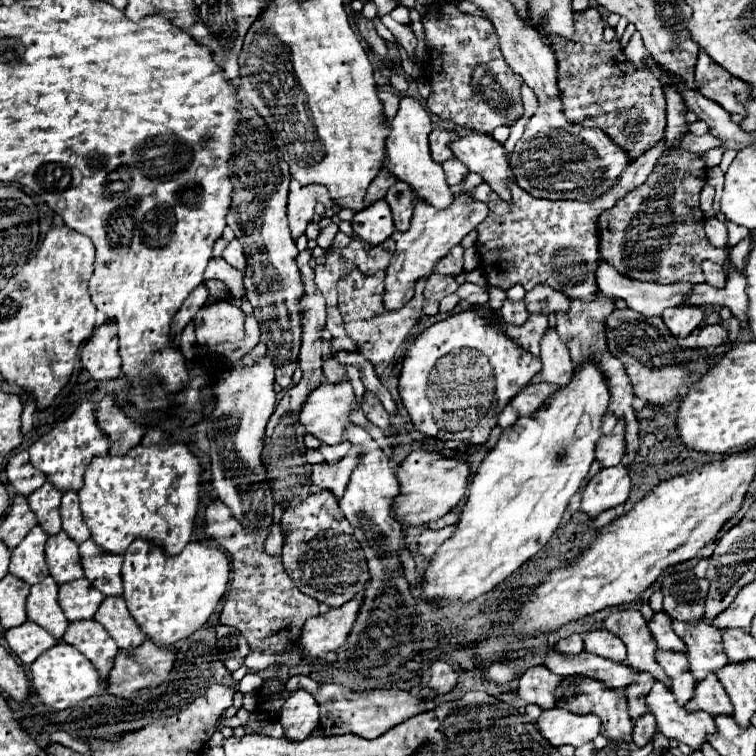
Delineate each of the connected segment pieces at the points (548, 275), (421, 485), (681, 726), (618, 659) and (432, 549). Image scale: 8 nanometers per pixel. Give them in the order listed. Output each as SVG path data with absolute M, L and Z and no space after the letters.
M666 141L658 143L654 151L642 155L638 163L630 163L630 167L626 167L626 171L622 171L618 177L618 183L614 183L604 195L586 203L536 199L512 181L508 183L512 195L510 203L500 199L498 193L488 187L488 183L474 187L470 195L476 201L484 201L490 209L488 217L476 227L476 249L480 253L480 267L488 285L510 289L512 285L520 283L526 291L530 291L534 285L544 283L570 299L580 299L584 303L592 301L600 293L596 285L596 269L602 261L596 221L604 209L612 209L614 203L618 203L622 197L646 181L646 177L654 171L654 163L662 151L666 151Z
M424 449L412 451L398 467L398 485L400 493L396 495L392 503L392 515L396 521L400 521L406 527L420 527L430 521L436 521L444 517L448 511L452 511L460 499L466 493L468 487L468 463L460 459L446 459L438 453L430 453Z
M662 681L654 683L650 695L646 697L646 705L658 721L658 731L668 739L686 743L692 751L700 751L702 745L708 743L708 735L716 733L712 715L706 715L706 711L688 713L676 703L672 691Z
M606 629L586 633L584 635L584 649L592 655L600 655L600 657L610 659L614 663L624 663L626 661L624 643Z
M451 525L439 530L424 529L420 533L420 541L418 541L418 547L420 547L420 553L430 559L432 553L436 553L436 549L440 547L440 543L444 543L446 539L450 538L454 531L456 530L456 525Z

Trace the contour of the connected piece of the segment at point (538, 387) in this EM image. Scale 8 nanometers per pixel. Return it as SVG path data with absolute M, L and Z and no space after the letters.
M536 383L536 385L528 385L520 391L520 395L516 395L510 405L522 415L522 417L530 417L534 415L538 409L544 407L544 403L550 399L550 395L554 395L560 387L550 385L550 383Z

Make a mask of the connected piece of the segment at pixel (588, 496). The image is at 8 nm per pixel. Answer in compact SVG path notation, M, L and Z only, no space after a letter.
M624 465L602 469L598 475L590 479L588 487L584 489L580 511L586 513L590 519L594 519L602 511L626 503L628 493L630 493L630 477Z

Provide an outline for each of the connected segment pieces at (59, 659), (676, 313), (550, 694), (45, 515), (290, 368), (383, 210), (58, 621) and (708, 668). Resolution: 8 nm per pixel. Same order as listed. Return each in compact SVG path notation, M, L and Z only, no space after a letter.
M64 641L56 643L52 649L42 653L30 665L30 675L32 675L34 693L40 697L40 703L50 707L52 711L62 711L78 705L80 701L96 695L100 687L98 671L94 671L94 665L76 647L70 647Z
M674 307L666 309L662 319L674 337L688 337L704 321L704 311L698 307Z
M538 665L538 667L528 669L522 675L518 695L526 703L534 703L534 705L538 705L542 709L552 709L552 707L556 707L554 691L560 685L560 681L562 681L560 675L554 675L544 665Z
M46 481L38 491L34 491L34 495L30 495L28 505L34 511L38 525L48 533L48 535L56 535L60 531L60 499L62 493L54 491L54 487L50 487L50 483Z
M298 359L288 361L288 363L284 363L284 365L280 365L280 367L276 369L276 381L278 381L278 385L280 385L282 389L286 389L286 387L292 383L292 375L294 375L296 369L298 369Z
M376 201L374 205L358 211L352 219L354 233L368 245L376 247L394 233L392 211L386 201Z
M50 575L42 583L30 587L30 595L26 599L26 615L28 621L46 629L52 637L64 637L68 623L62 615L62 609L58 607L58 585L54 579L50 579Z
M672 621L672 627L688 647L686 657L696 681L706 679L708 673L716 673L730 663L722 647L722 633L714 631L708 623L702 621L698 627L690 627L690 623Z

